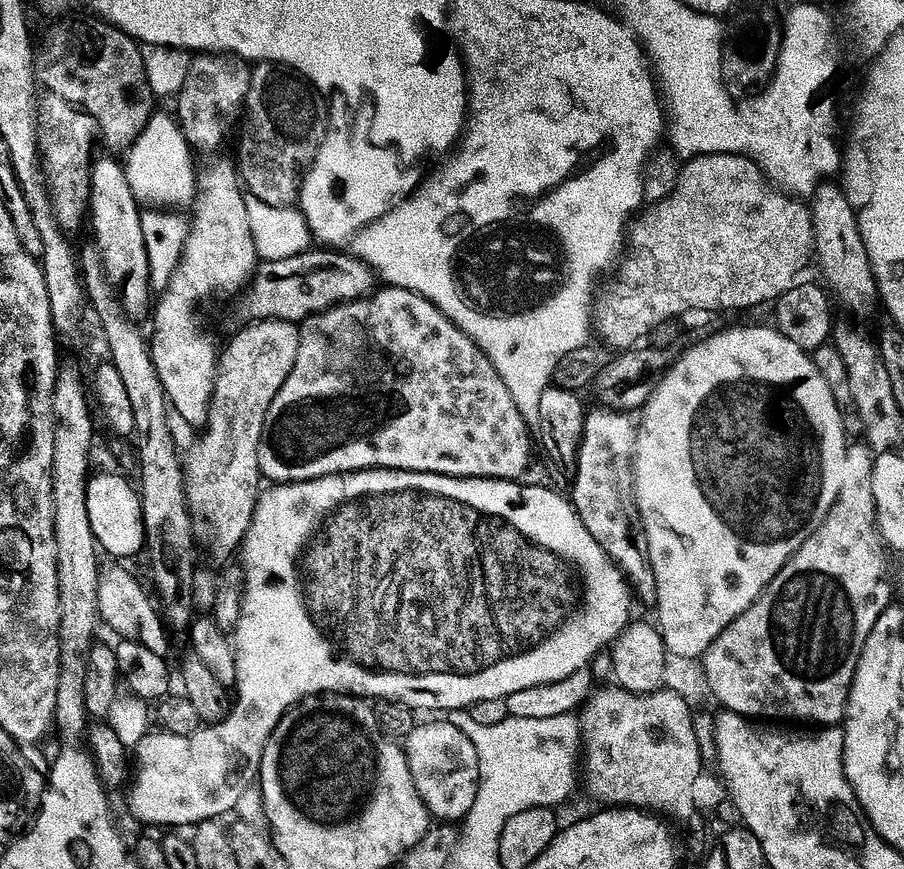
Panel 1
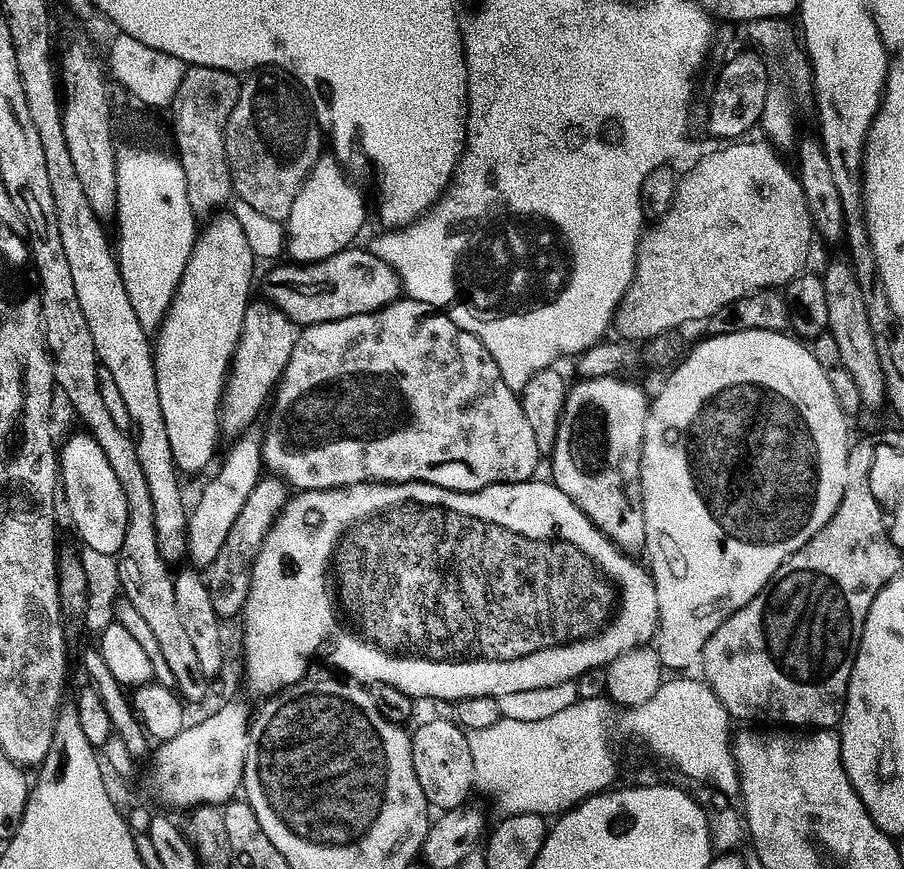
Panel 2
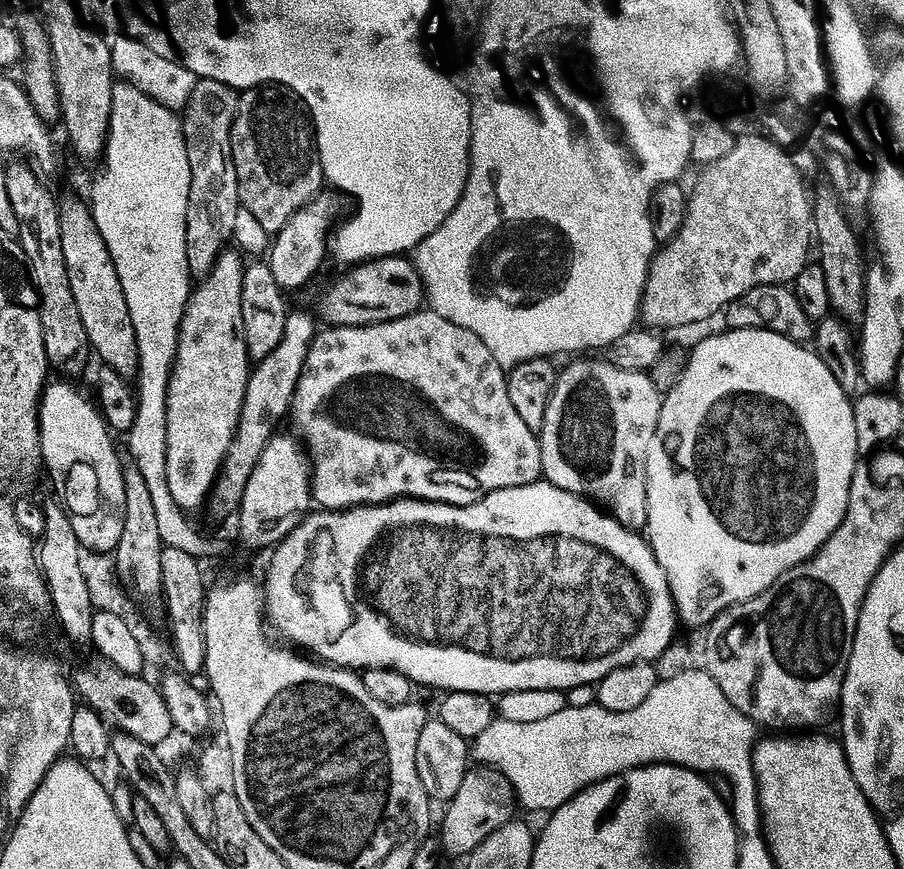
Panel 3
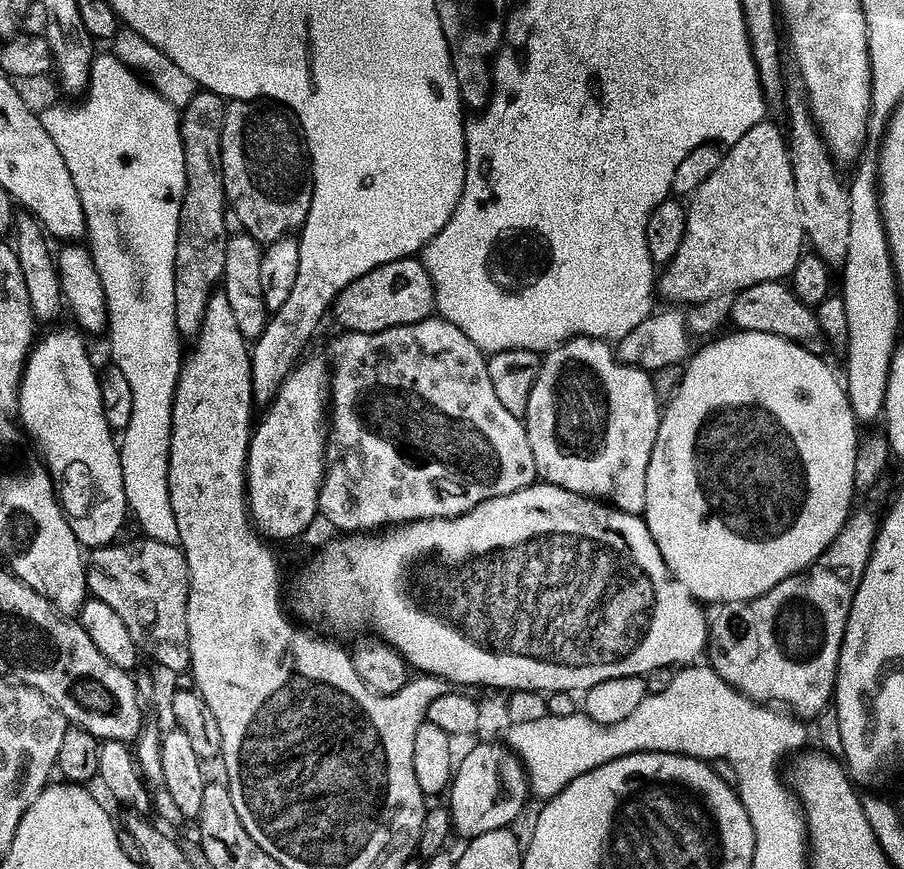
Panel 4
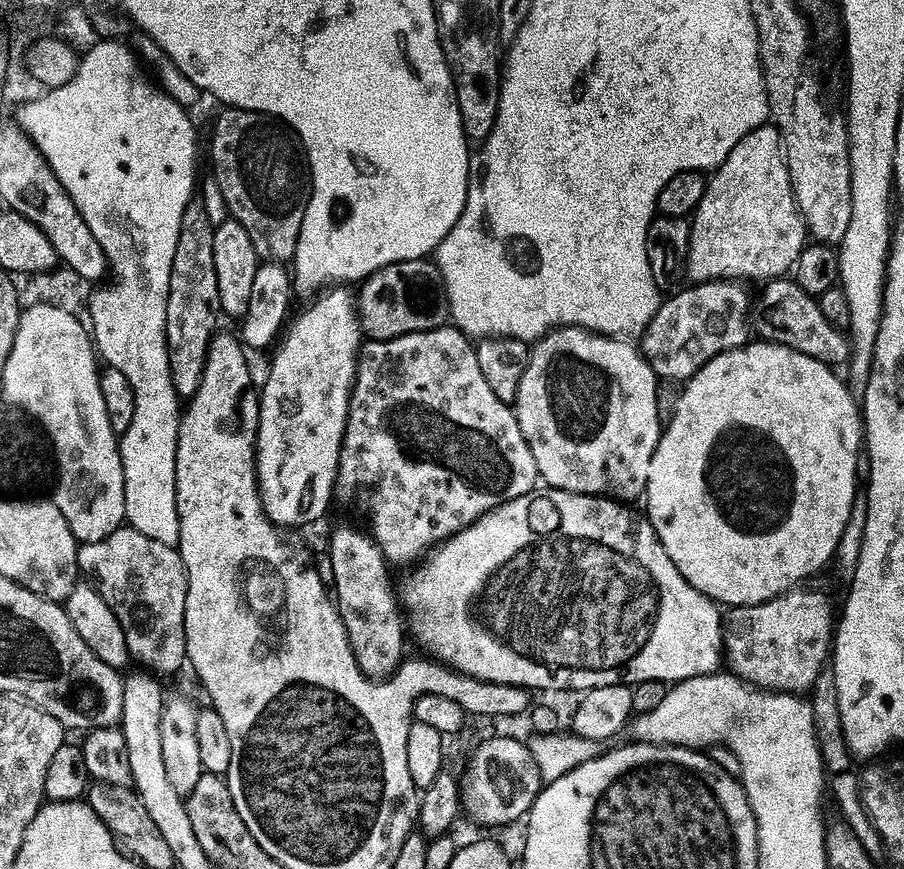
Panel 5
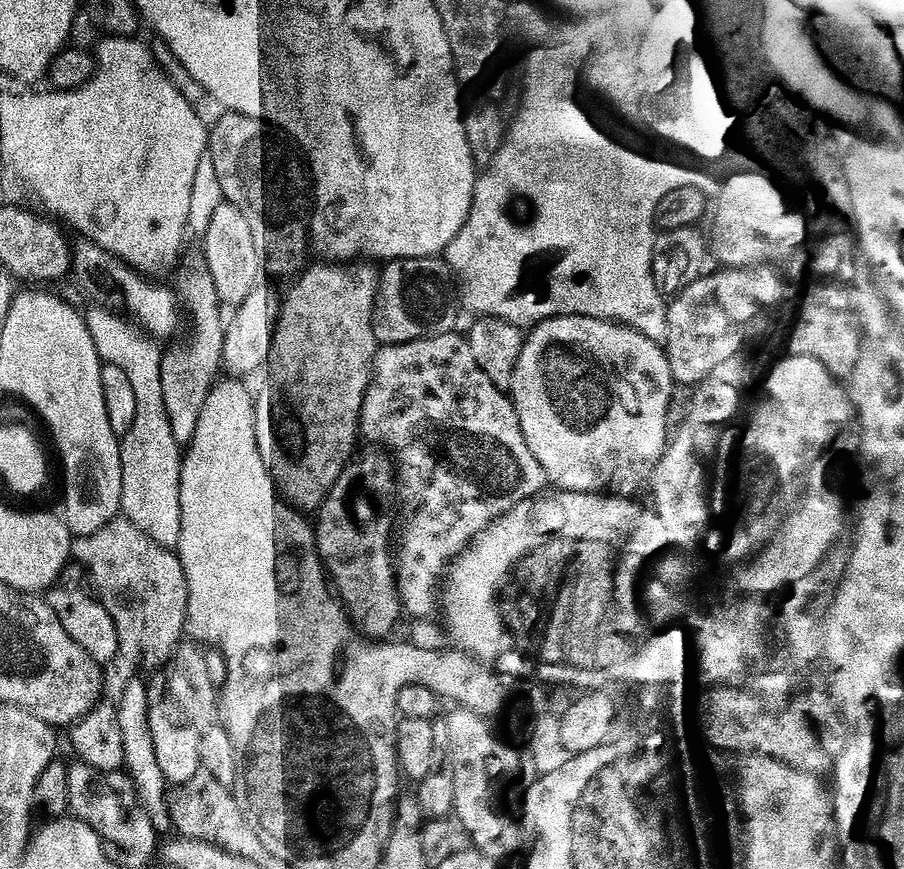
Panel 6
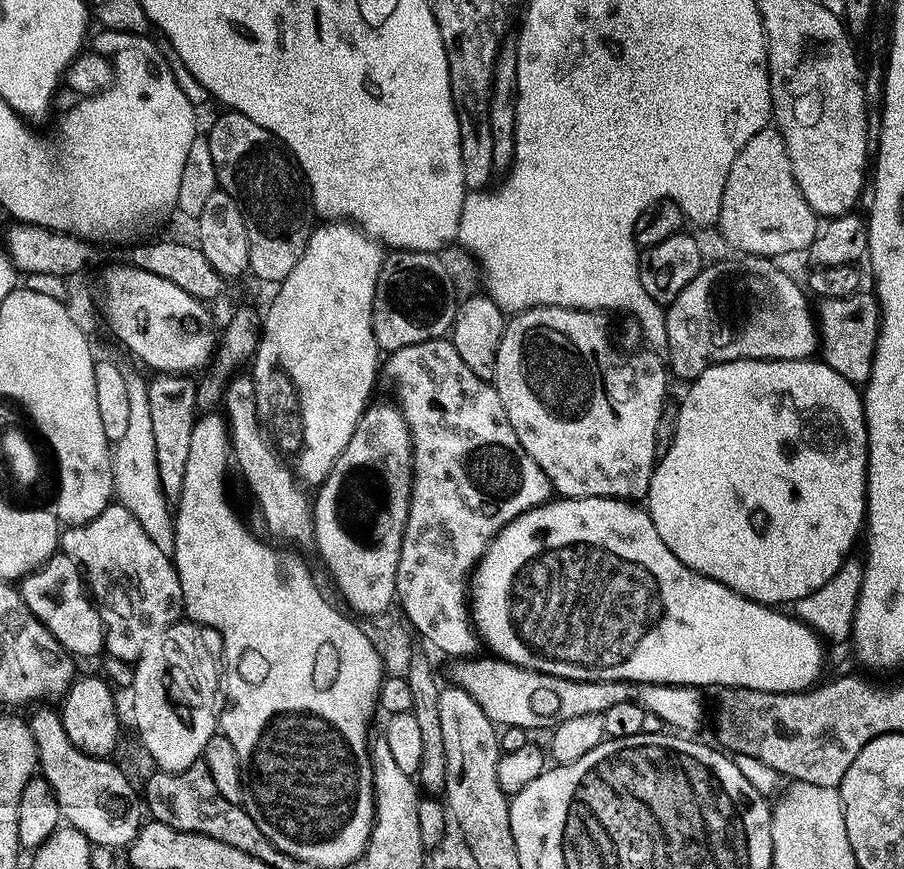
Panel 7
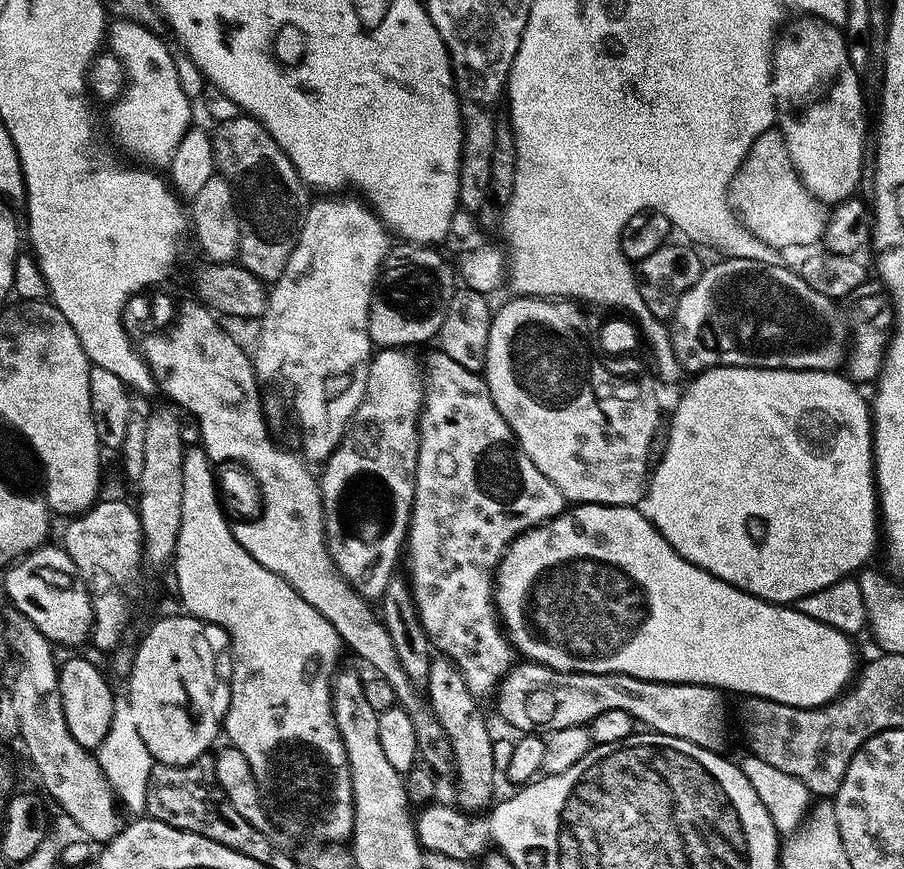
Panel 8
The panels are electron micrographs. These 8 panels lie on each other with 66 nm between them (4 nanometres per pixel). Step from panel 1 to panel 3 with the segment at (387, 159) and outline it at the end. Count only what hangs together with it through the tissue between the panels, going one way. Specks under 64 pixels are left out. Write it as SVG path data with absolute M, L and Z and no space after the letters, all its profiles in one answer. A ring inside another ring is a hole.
M325 196L308 202L290 222L275 235L268 252L268 263L279 287L286 292L298 290L306 285L327 259L332 224L336 214L336 204Z

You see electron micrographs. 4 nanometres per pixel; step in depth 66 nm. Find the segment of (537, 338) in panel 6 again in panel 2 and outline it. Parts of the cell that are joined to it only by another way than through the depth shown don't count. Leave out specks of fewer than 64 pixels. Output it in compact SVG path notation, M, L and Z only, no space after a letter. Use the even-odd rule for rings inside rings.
M607 376L606 378L598 378L597 380L581 379L580 384L573 383L568 393L568 401L564 407L564 418L557 431L554 441L556 449L552 452L552 476L551 483L555 484L558 490L562 490L562 494L566 494L566 498L570 498L570 502L574 502L574 506L578 506L582 510L582 514L586 514L586 518L590 518L590 522L594 526L598 526L598 530L602 530L602 534L606 534L606 538L610 538L610 542L614 542L627 556L639 557L646 549L646 514L644 513L644 496L640 492L640 471L642 470L642 462L644 461L644 439L646 438L646 422L648 421L648 409L650 407L650 396L645 389L638 383L627 384L624 378L615 376Z

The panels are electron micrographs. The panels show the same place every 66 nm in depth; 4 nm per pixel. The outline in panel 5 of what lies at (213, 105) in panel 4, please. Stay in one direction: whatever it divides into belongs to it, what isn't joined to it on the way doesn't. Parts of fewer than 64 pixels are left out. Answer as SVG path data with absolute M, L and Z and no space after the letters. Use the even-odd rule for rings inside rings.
M196 202L189 204L178 238L178 250L174 254L174 266L170 274L170 298L166 310L170 374L172 385L181 398L190 398L198 390L202 374L208 365L212 339L218 335L216 319L222 316L218 271L214 264L215 232L216 228L208 221L203 207Z

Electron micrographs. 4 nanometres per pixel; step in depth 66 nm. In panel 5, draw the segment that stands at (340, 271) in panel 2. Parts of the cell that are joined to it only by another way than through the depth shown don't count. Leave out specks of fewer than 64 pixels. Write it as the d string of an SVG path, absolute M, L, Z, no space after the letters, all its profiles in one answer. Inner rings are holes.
M428 258L386 266L374 273L369 280L363 281L358 288L358 311L360 327L368 340L389 340L402 338L406 334L422 334L426 330L443 328L450 320L444 279L440 269Z

